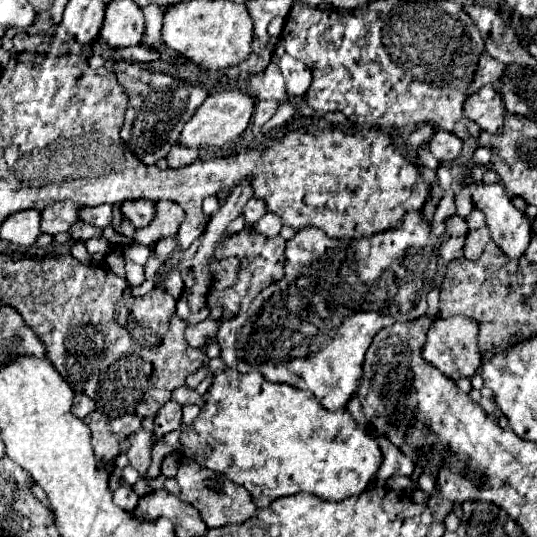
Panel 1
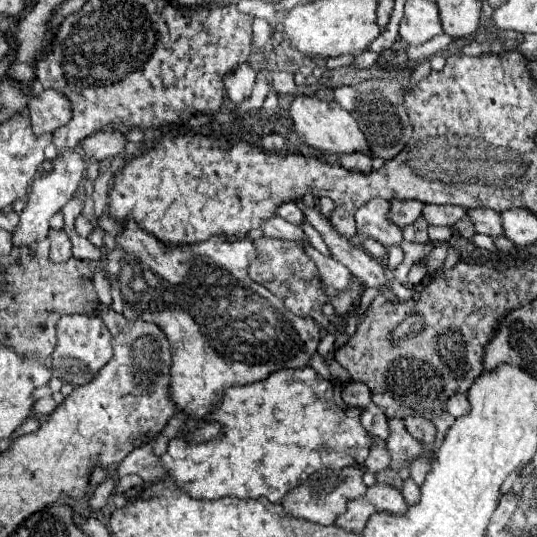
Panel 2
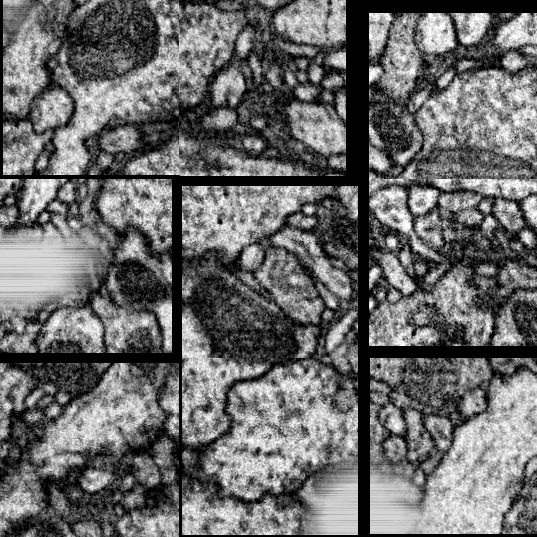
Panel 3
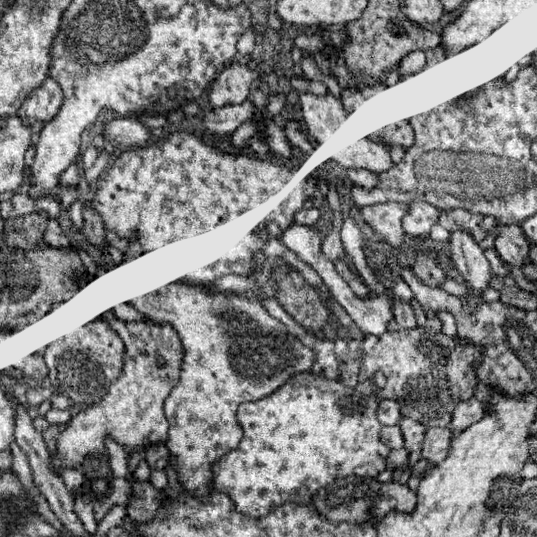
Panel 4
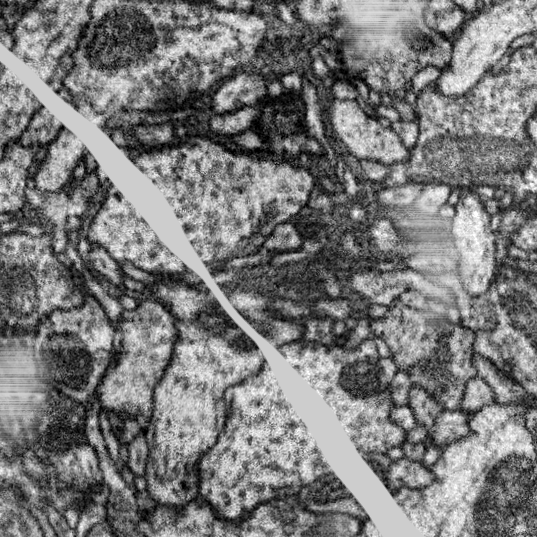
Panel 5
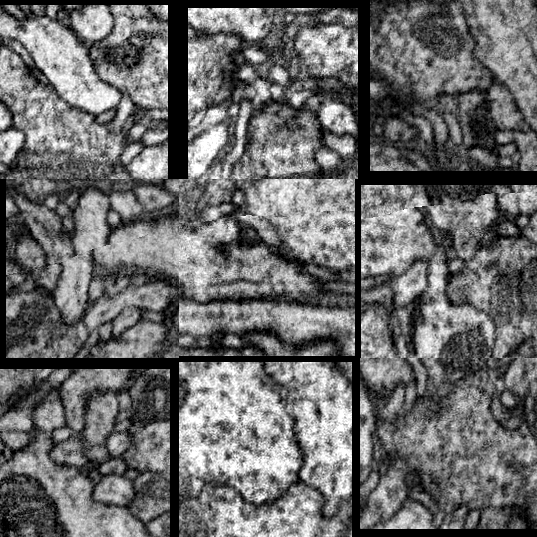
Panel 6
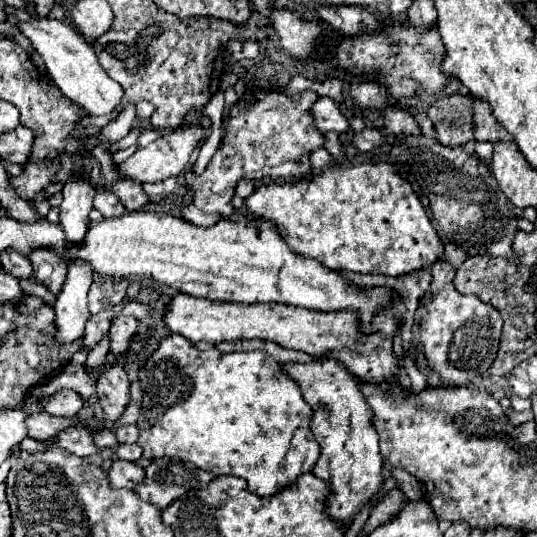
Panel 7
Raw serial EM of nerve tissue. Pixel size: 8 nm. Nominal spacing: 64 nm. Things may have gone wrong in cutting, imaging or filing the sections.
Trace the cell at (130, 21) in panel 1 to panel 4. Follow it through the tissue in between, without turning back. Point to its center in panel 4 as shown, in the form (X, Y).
(421, 4)

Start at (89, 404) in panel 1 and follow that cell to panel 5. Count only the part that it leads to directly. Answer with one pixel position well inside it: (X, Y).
(477, 394)

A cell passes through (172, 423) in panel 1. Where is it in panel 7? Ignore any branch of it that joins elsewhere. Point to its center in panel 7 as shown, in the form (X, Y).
(126, 434)

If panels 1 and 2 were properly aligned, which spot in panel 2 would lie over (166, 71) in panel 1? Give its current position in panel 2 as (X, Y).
(370, 71)

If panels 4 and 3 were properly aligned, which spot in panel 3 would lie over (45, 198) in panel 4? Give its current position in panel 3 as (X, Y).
(44, 206)

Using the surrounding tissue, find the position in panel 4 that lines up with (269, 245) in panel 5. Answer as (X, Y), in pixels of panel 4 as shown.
(268, 264)

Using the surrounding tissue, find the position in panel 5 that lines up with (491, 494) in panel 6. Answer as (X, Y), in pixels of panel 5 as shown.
(29, 509)

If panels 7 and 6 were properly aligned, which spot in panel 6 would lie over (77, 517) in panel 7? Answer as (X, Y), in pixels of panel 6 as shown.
(60, 529)

